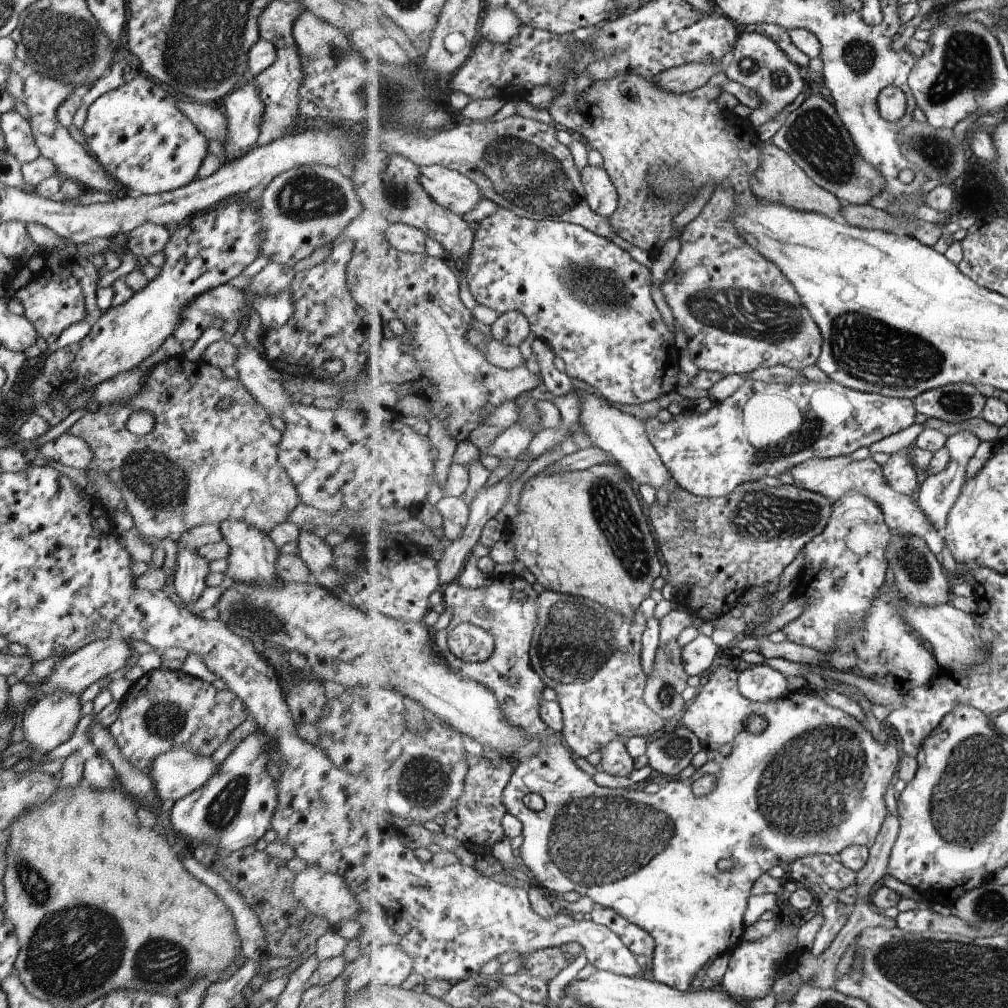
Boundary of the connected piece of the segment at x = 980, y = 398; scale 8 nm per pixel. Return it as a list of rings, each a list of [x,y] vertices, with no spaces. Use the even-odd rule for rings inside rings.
[[[969,383],[948,384],[920,394],[915,399],[918,412],[947,422],[965,422],[981,416],[988,398]]]

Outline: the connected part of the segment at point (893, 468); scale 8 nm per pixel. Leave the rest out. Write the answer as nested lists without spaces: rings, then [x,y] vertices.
[[[911,449],[896,452],[891,455],[884,468],[885,478],[897,492],[916,496],[919,487],[919,474],[913,466]]]

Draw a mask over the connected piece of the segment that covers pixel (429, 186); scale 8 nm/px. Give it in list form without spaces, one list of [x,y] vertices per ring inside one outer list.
[[[443,165],[419,168],[421,184],[429,196],[462,217],[483,200],[477,183],[462,172]]]

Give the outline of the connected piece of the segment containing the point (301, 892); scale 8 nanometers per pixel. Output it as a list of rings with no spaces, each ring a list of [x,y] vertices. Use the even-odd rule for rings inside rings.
[[[306,866],[292,880],[292,896],[307,908],[309,915],[317,914],[333,924],[347,922],[349,914],[361,910],[356,898],[347,888],[346,882],[338,874],[322,871],[315,866]]]

